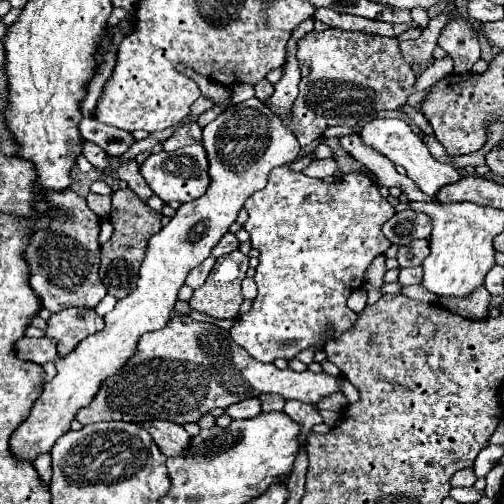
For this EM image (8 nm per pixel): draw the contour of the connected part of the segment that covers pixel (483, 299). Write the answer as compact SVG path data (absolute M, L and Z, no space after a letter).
M476 288L468 298L464 300L458 300L458 298L446 298L442 300L442 306L454 314L460 314L464 318L470 318L470 320L483 320L487 318L488 313L485 313L485 309L489 307L491 302L491 295L484 288Z

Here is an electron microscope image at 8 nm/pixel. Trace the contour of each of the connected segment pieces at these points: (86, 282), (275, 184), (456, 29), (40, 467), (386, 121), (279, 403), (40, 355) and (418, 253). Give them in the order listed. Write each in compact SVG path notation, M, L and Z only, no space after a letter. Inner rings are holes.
M72 188L64 194L46 192L44 200L62 210L56 212L56 218L46 230L34 232L26 248L24 256L30 264L30 286L38 294L42 306L50 312L62 312L72 306L96 308L96 304L106 296L106 288L98 276L100 218Z
M290 166L274 168L268 176L268 184L254 192L244 208L248 212L244 230L250 234L252 248L260 250L260 264L254 274L258 296L254 298L252 310L234 320L230 328L232 340L260 362L274 362L276 358L292 360L306 348L322 350L320 340L340 336L358 320L358 314L346 306L346 300L364 284L368 264L392 246L382 234L382 224L390 220L394 208L382 198L378 186L366 174L342 174L338 182L326 184L302 172L294 172ZM284 340L294 340L294 346L282 346Z
M464 20L448 22L438 38L438 46L444 48L448 56L454 60L456 74L470 72L472 64L480 60L480 46L476 32Z
M44 452L42 456L38 456L34 460L34 468L40 474L42 482L50 484L50 476L52 476L52 458L50 458L50 452Z
M374 118L372 122L368 122L362 128L360 138L362 138L364 144L372 146L380 154L384 154L388 160L392 160L396 166L404 166L406 172L408 172L408 178L414 180L414 184L426 194L436 196L442 190L442 186L448 186L448 184L454 184L454 182L460 180L458 170L454 170L452 166L432 158L426 144L412 132L412 128L406 120L400 120L400 118L382 118L382 120Z
M262 394L260 400L262 400L262 412L272 412L272 410L278 412L284 408L284 402L286 402L278 394Z
M22 338L16 344L16 350L24 360L46 364L58 356L58 342L54 338Z
M412 240L410 244L402 246L398 250L398 264L402 268L412 268L412 266L420 266L422 260L430 254L430 248L428 248L428 240Z

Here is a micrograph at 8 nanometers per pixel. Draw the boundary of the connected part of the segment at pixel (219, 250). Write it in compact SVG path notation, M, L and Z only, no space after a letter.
M226 232L224 236L222 236L222 240L212 248L212 256L214 258L220 258L220 256L226 256L226 254L230 254L230 252L234 252L234 250L238 250L238 240L236 240L236 236L234 234L230 234L230 232Z

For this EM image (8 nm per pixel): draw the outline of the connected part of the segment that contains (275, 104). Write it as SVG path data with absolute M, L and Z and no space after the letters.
M314 18L304 20L298 28L294 28L288 46L286 46L286 64L284 64L284 72L282 78L274 84L274 94L270 98L270 110L274 114L278 114L280 118L284 118L286 112L290 112L296 96L298 96L298 84L300 84L300 66L298 66L298 40L300 36L308 34L310 30L314 30Z

